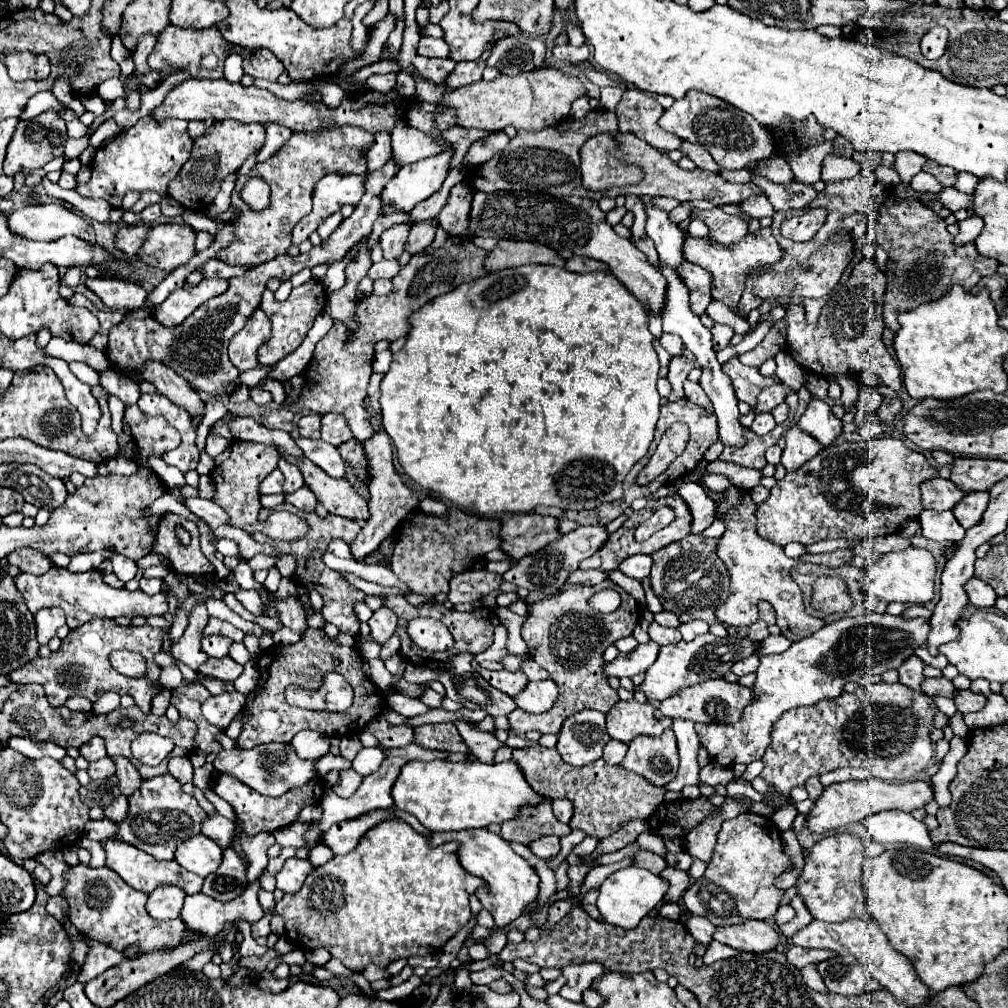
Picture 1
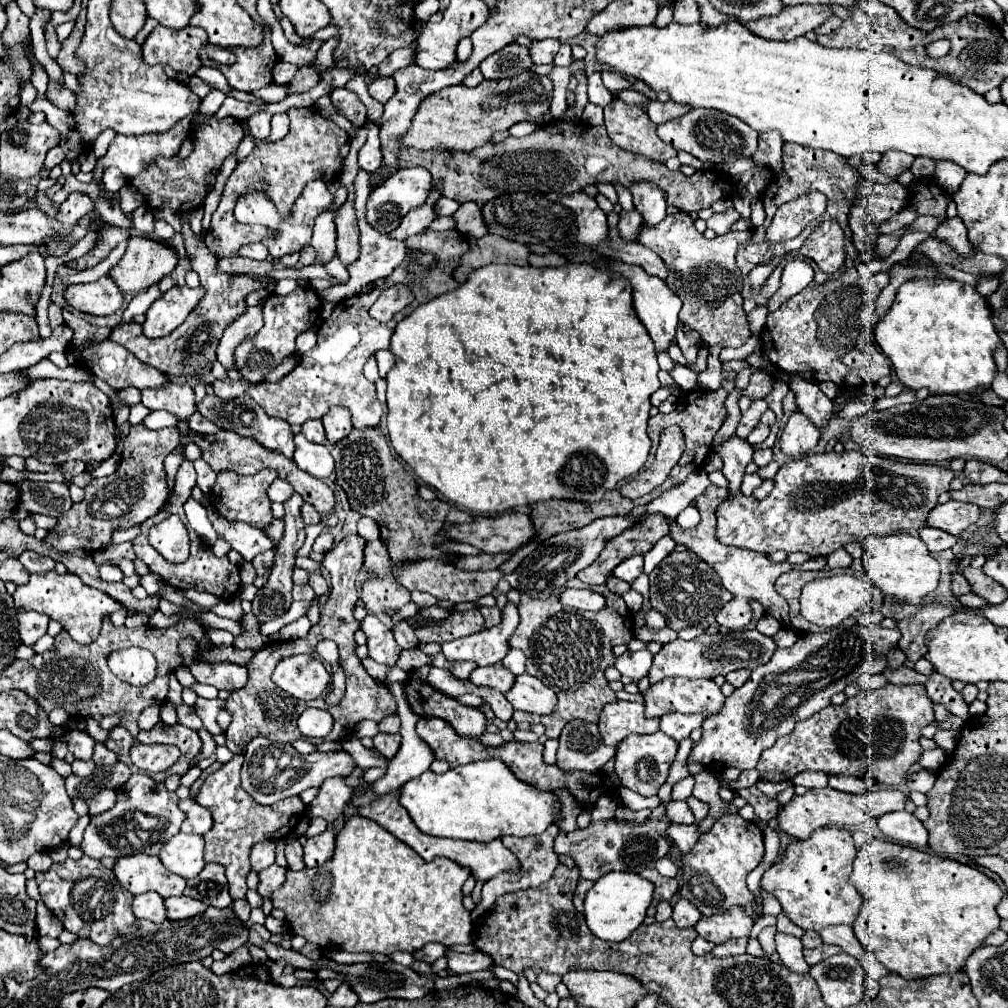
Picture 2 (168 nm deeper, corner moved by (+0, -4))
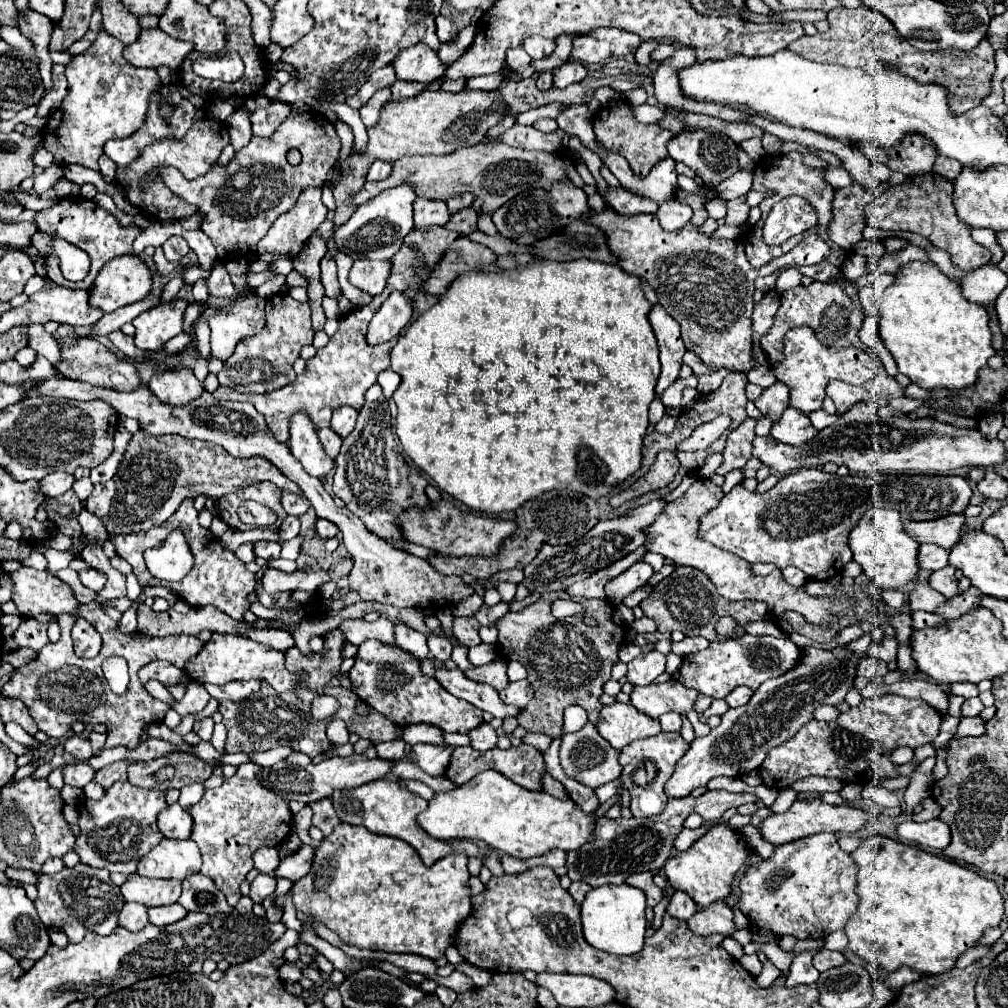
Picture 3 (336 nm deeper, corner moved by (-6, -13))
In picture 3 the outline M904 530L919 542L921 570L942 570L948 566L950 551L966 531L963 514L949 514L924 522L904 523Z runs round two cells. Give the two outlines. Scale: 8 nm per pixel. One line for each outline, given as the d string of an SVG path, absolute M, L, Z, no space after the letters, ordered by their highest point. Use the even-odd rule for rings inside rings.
M949 514L924 522L904 523L904 530L920 544L931 543L951 551L966 531L966 517L963 514Z
M931 543L919 545L919 567L921 570L942 570L948 566L950 551L942 546L936 546Z

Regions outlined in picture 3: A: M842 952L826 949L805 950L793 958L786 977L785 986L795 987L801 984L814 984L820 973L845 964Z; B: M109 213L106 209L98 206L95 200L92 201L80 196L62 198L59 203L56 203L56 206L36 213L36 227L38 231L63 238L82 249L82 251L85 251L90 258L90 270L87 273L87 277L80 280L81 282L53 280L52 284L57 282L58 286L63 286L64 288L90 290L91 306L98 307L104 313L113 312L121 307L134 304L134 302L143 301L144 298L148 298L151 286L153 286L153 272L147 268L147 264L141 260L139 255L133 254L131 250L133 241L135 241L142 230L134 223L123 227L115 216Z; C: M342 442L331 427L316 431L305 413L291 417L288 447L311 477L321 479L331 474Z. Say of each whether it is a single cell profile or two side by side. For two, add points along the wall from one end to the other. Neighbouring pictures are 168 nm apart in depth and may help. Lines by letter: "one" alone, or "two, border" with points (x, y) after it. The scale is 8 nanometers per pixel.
A: two, border (820, 951), (811, 960), (813, 967), (819, 973)
B: two, border (132, 253), (113, 257), (98, 272), (90, 289)
C: two, border (317, 431), (316, 435), (322, 448), (333, 459)

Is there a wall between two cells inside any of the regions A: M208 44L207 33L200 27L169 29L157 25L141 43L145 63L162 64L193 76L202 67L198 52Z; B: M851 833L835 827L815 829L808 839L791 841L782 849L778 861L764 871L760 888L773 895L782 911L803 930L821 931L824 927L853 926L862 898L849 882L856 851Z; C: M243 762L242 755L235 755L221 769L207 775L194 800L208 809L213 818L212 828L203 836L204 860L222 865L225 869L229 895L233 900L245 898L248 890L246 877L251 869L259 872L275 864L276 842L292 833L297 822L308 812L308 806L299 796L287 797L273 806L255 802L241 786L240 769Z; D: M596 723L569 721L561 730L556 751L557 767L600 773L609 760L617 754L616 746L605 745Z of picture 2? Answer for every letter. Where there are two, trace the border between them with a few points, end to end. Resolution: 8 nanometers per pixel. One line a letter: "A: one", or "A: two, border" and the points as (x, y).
A: one
B: one
C: two, border (275, 842), (271, 839), (265, 839), (258, 842), (250, 850), (249, 865), (252, 868)
D: one

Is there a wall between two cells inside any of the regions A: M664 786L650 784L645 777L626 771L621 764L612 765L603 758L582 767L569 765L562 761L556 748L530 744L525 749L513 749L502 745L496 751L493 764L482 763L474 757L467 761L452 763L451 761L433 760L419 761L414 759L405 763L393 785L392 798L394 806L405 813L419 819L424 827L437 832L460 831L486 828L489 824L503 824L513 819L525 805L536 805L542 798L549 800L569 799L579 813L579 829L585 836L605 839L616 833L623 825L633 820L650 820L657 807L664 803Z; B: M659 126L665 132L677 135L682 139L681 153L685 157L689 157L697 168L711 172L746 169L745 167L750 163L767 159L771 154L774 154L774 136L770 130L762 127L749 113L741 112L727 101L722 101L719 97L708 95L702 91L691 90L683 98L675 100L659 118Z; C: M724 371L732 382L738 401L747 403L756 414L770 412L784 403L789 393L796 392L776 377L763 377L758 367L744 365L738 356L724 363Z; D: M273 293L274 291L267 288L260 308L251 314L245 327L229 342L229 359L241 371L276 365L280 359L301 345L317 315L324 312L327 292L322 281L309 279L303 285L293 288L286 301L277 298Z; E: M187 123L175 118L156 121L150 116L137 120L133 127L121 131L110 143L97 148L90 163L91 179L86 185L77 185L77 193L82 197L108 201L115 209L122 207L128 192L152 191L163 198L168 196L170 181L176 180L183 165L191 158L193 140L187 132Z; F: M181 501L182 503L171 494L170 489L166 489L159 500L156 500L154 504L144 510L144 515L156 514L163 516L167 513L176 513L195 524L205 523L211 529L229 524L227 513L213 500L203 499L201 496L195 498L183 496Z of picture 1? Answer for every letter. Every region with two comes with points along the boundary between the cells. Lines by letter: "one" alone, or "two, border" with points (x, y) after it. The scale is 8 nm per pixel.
A: two, border (494, 762), (511, 759), (524, 774), (526, 782), (542, 797)
B: two, border (682, 140), (689, 140), (694, 144), (702, 146), (712, 156), (718, 171)
C: two, border (779, 382), (766, 386), (760, 392), (753, 406), (754, 409)
D: two, border (260, 307), (271, 321), (270, 336), (256, 351), (257, 359), (262, 365)
E: one
F: two, border (181, 503), (194, 512), (207, 524)

